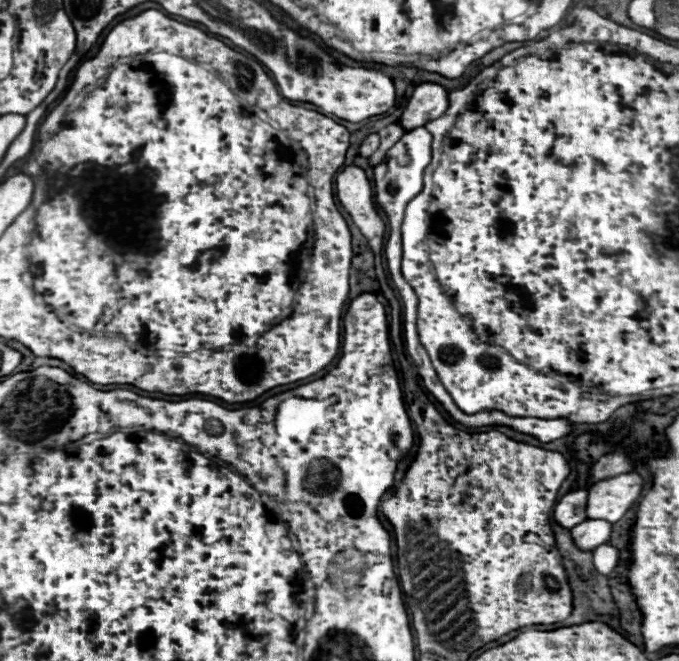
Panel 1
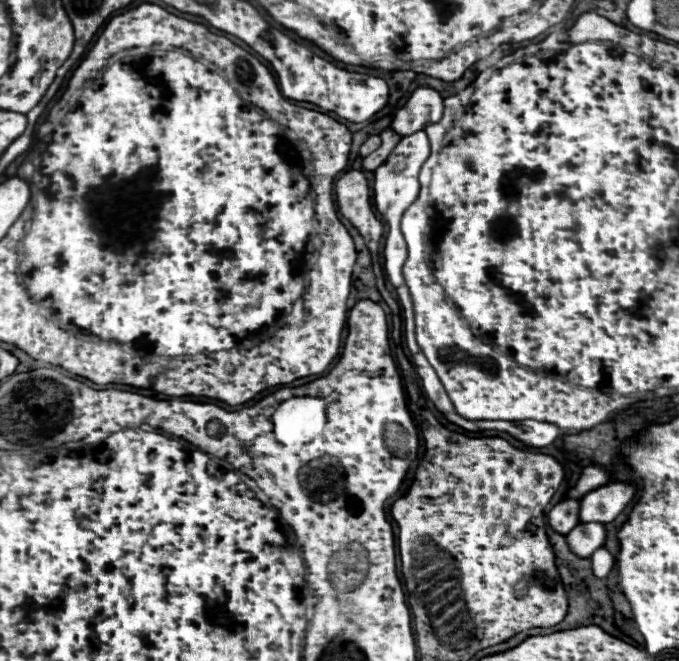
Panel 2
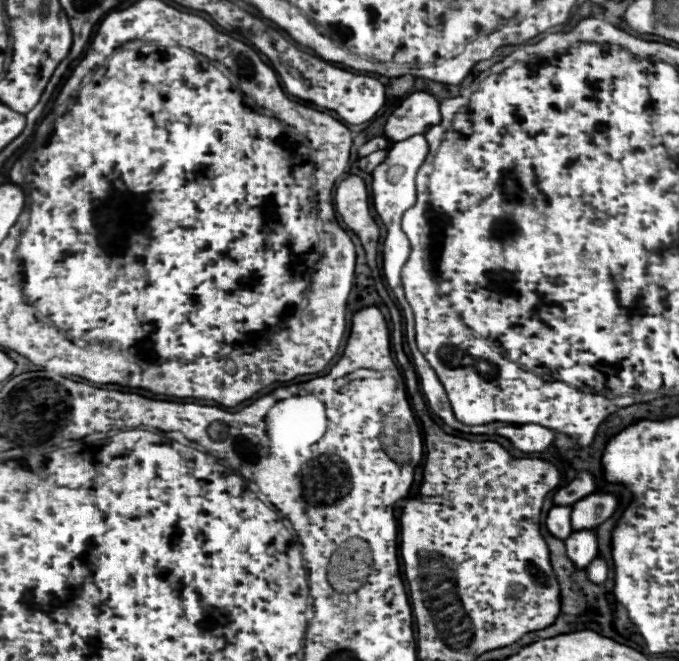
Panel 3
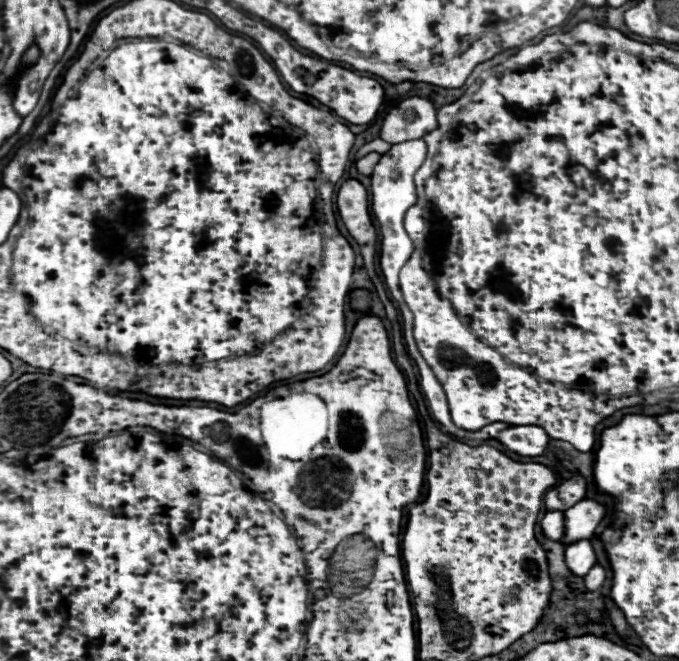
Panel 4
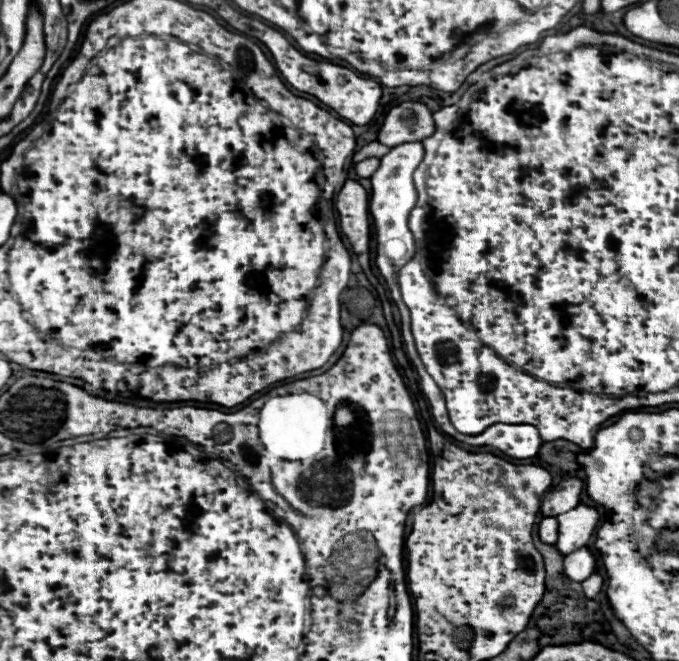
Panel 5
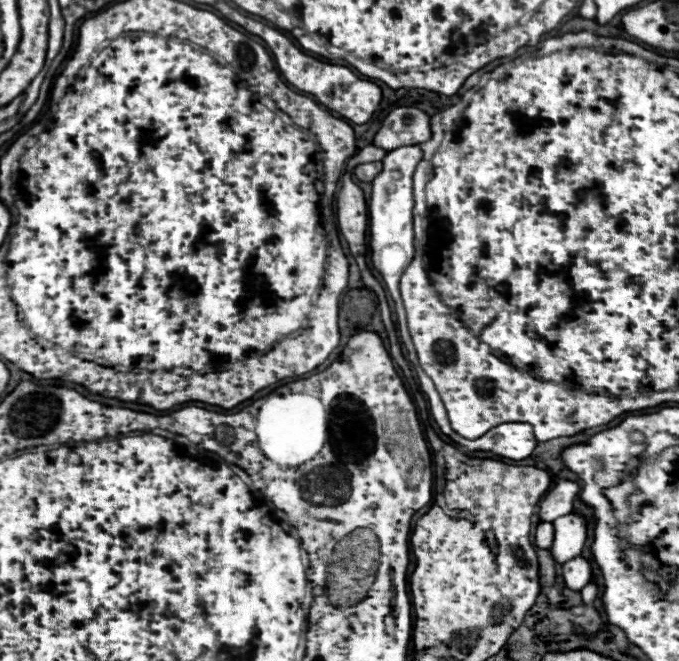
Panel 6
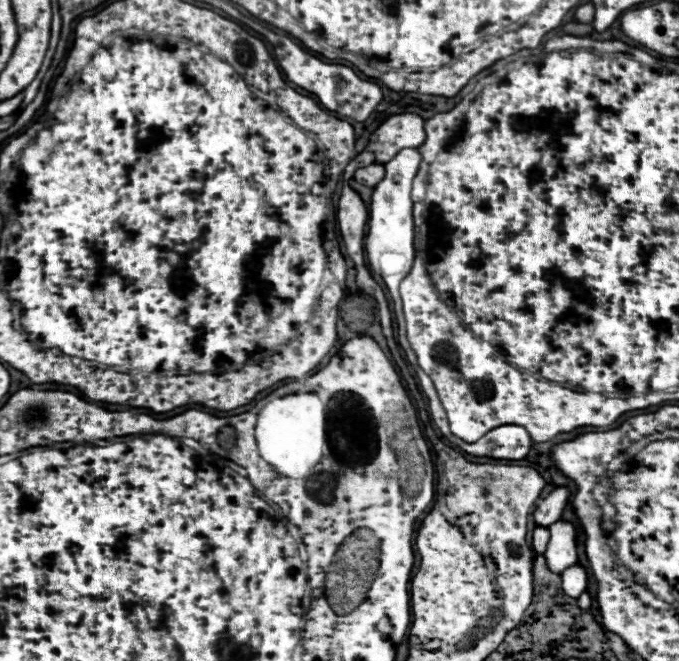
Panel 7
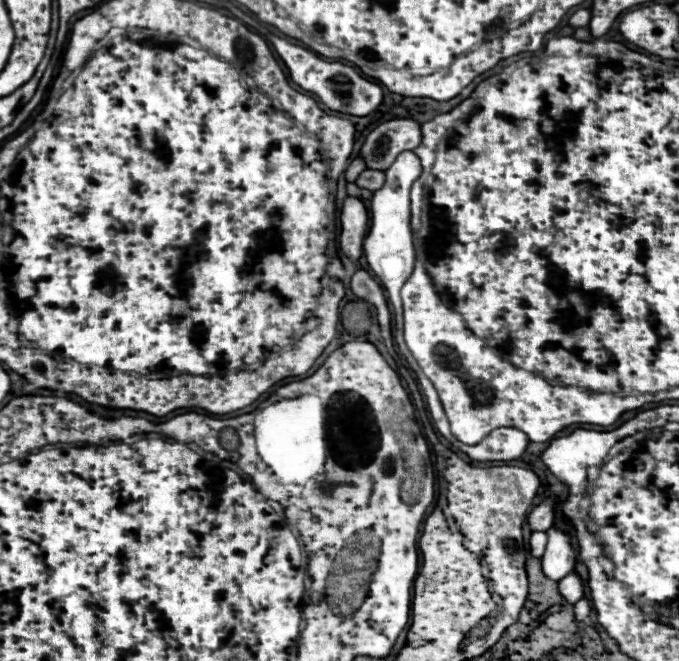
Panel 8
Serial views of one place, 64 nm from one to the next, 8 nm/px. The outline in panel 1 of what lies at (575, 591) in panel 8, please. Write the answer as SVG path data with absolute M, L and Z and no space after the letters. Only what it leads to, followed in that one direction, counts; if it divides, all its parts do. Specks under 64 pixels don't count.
M584 520L572 528L572 538L582 550L594 550L606 544L612 534L612 524L606 520Z

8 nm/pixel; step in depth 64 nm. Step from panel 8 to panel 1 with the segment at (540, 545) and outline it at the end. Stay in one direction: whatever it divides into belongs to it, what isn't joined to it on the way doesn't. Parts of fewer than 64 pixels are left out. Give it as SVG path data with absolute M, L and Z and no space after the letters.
M572 490L568 492L554 508L554 518L560 526L564 528L574 528L576 524L586 520L586 500L588 500L588 490Z

